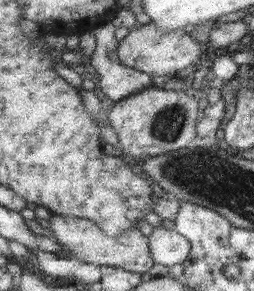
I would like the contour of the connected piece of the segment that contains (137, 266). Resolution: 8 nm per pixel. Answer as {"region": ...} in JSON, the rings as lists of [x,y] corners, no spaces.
{"region":[[[51,216],[49,220],[51,235],[61,244],[65,254],[85,263],[117,267],[133,273],[145,274],[155,267],[150,245],[150,237],[145,237],[137,227],[118,237],[109,237],[97,224],[80,217]]]}

